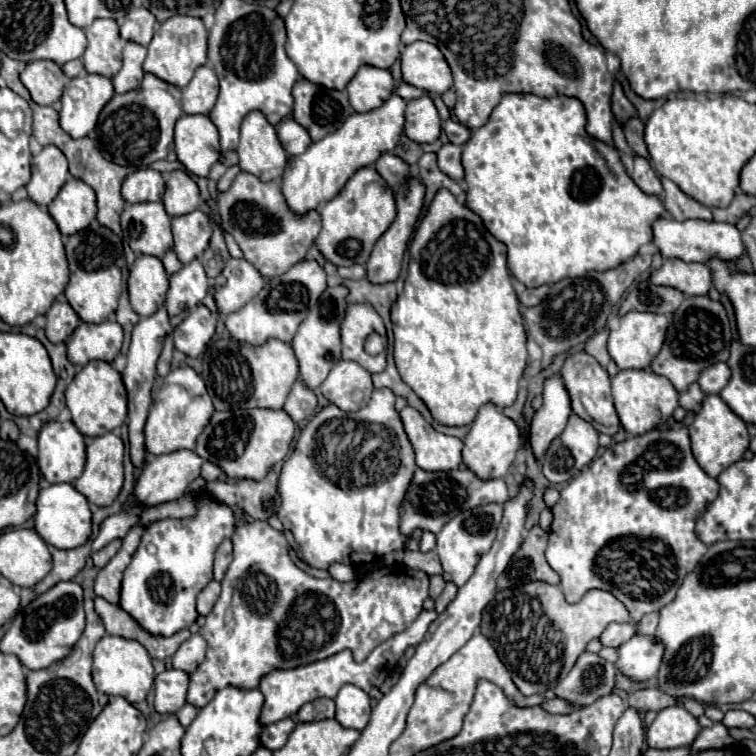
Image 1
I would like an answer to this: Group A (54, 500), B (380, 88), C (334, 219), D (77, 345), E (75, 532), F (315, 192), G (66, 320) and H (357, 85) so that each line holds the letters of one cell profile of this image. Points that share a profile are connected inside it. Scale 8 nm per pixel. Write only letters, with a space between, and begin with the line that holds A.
A E
B H
C
D
F
G

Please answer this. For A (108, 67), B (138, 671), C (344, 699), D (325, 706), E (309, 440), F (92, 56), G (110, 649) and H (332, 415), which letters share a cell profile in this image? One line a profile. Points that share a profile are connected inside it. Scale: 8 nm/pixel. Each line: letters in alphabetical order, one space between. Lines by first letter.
A F
B G
C
D
E H

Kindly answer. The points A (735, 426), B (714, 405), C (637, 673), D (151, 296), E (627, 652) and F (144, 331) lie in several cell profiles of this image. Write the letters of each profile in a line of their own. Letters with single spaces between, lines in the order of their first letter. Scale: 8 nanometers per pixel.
A B
C E
D
F

